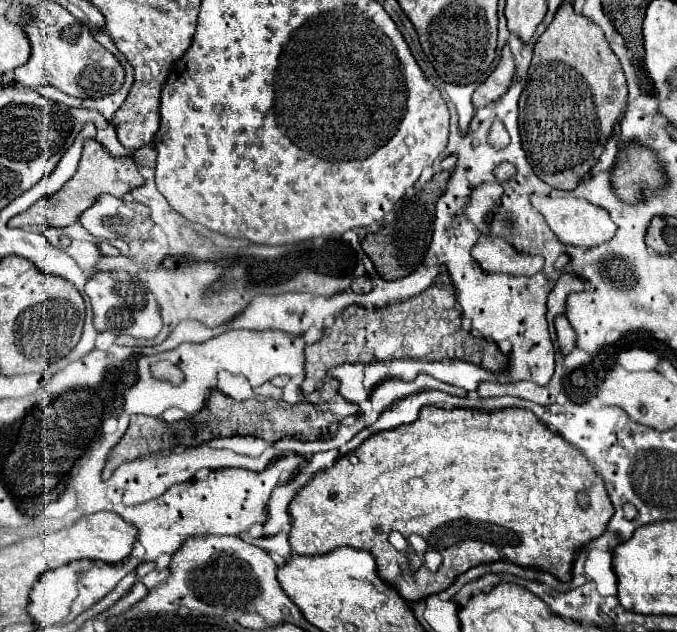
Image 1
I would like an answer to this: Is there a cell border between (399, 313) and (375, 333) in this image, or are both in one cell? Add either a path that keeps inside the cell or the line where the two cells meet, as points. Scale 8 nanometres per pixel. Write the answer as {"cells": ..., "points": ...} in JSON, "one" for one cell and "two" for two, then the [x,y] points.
{"cells":"one","points":[[386,321]]}

